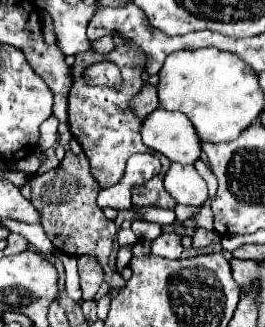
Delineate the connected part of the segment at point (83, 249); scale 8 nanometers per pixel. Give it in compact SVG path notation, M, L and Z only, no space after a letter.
M60 123L58 127L59 144L66 149L65 156L57 170L45 172L41 176L31 176L31 202L41 214L41 224L47 232L47 236L53 240L55 248L71 254L71 256L93 256L101 264L105 276L111 274L107 266L107 258L111 254L113 238L117 234L117 228L111 220L105 218L103 210L95 204L99 194L99 184L89 172L89 162L85 154L73 154L70 149L70 140L73 135L66 123Z

